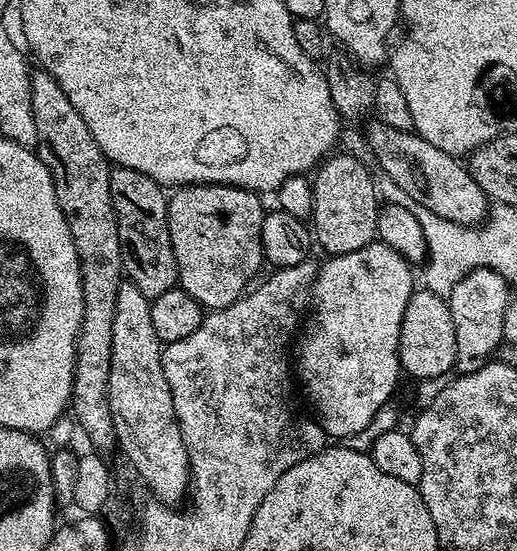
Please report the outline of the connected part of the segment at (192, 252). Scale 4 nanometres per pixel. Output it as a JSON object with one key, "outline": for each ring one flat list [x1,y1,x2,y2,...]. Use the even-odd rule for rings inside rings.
{"outline":[[193,183,184,185,174,192,167,200,167,220,169,221,169,237,173,245,173,257,177,261,177,269,179,270,178,286,185,293,189,293,189,297,193,297,199,302,200,307,210,309,211,311,219,311,223,307,233,305,242,295,252,286,255,274,259,271,259,266,264,266,263,258,263,242,261,241,261,229,263,228,263,216,265,214,265,206,258,194,253,191,247,191,244,187,233,187,225,183]]}

